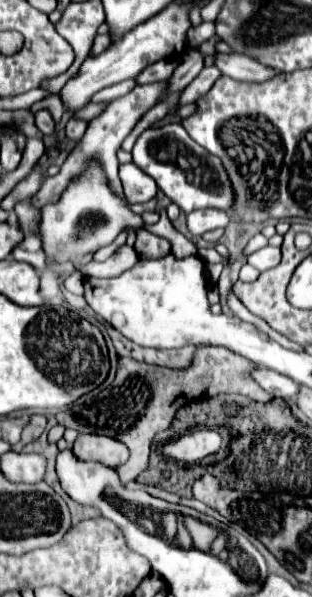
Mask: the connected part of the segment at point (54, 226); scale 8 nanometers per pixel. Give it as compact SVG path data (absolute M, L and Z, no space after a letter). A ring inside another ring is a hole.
M91 166L83 176L71 182L71 186L63 192L59 204L43 206L39 238L43 240L47 256L51 260L63 262L83 258L87 254L93 254L101 246L111 244L125 226L141 228L143 220L141 216L133 214L129 206L111 192L99 166Z

